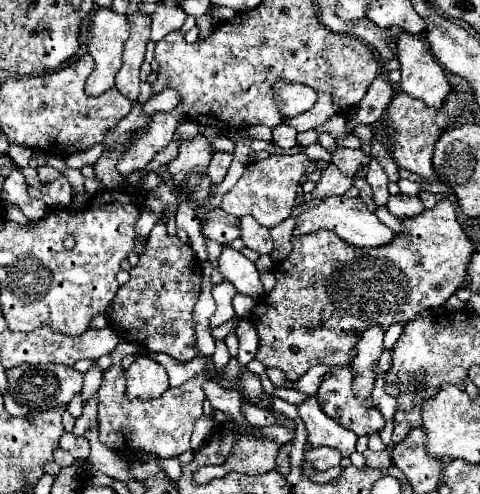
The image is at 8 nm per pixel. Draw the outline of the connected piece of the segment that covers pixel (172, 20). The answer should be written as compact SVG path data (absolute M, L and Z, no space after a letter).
M163 1L157 3L155 13L151 15L153 25L151 25L151 41L159 41L163 39L169 31L177 31L181 29L181 25L185 23L185 11L181 11L179 7L169 7Z

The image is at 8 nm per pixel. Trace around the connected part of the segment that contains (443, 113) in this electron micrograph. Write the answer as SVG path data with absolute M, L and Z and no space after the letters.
M449 93L445 105L435 111L435 109L429 109L423 101L415 101L411 99L409 95L395 95L393 103L389 105L387 109L387 127L389 127L389 137L383 141L387 151L391 153L393 161L403 167L403 169L409 169L421 177L425 177L427 183L433 183L437 181L437 175L433 171L433 165L431 165L431 157L433 157L433 145L437 143L441 131L451 123L451 119L457 117L457 111L463 107L461 103L461 93Z

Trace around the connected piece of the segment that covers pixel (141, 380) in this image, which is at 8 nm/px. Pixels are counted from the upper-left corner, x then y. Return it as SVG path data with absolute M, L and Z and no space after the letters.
M147 357L135 359L135 363L125 371L125 378L128 399L157 399L170 387L167 371Z

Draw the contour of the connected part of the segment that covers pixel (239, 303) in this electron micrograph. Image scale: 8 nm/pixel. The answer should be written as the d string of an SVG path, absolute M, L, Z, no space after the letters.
M237 293L237 295L233 297L233 309L235 309L235 315L237 315L239 319L247 319L253 307L255 307L255 301L253 301L249 295Z

